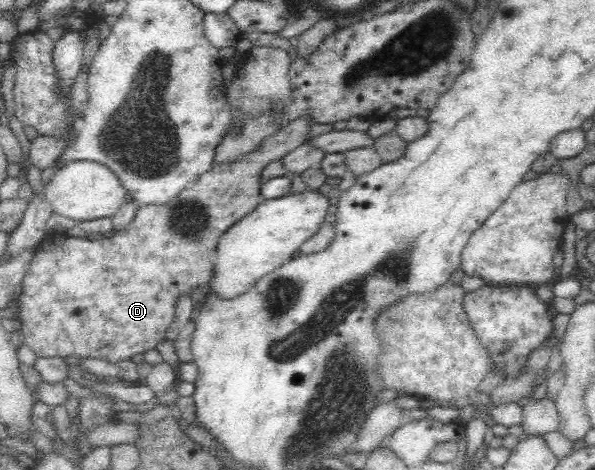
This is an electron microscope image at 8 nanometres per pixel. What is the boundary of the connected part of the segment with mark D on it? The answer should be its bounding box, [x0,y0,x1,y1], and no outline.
[16,116,312,364]

